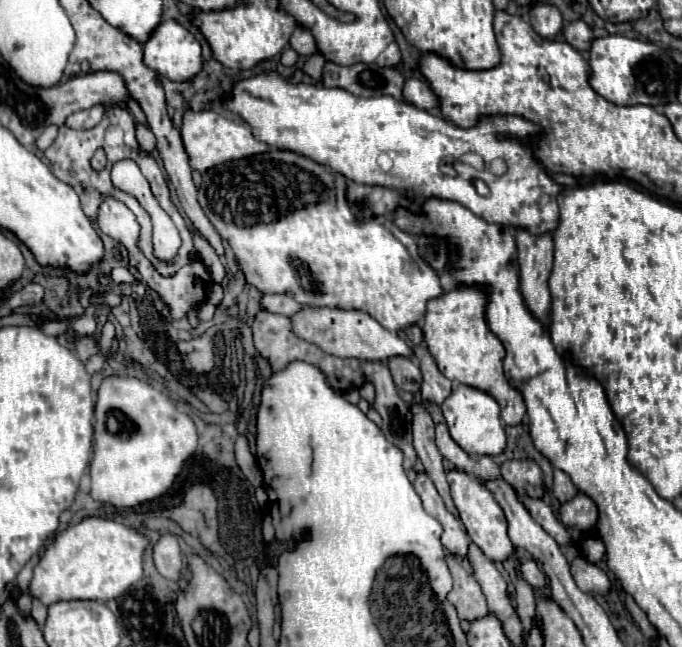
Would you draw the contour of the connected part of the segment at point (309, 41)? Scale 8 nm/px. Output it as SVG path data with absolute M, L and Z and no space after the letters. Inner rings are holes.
M298 26L290 38L290 46L300 54L300 56L312 56L316 52L316 44L314 38L310 34L310 30Z

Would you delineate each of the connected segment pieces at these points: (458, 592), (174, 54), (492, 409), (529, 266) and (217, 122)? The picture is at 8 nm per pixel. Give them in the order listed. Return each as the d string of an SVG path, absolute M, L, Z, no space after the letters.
M448 554L448 568L454 578L454 588L448 592L448 600L450 604L454 604L458 618L472 622L476 618L486 616L488 614L486 598L474 576L452 554Z
M164 20L144 44L144 64L172 82L188 82L202 70L202 48L184 26L174 20Z
M460 386L456 392L452 392L444 400L440 408L450 428L450 436L468 456L472 454L496 456L506 450L506 430L500 420L500 408L498 408L498 402L490 394L470 388L470 386Z
M516 230L516 264L518 264L518 278L520 278L520 292L524 298L526 308L532 312L536 320L540 320L546 328L550 324L550 290L548 290L548 276L552 270L552 236L532 236L526 230Z
M212 110L186 112L180 132L182 132L186 152L190 156L190 166L198 172L206 172L208 168L212 168L216 164L224 164L228 160L238 160L238 158L246 158L246 156L262 154L262 152L270 150L268 144L254 138L252 128L246 122L220 116Z

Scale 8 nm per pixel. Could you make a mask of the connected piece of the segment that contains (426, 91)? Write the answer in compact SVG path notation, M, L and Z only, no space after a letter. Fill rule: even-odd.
M416 78L406 80L404 84L404 100L424 108L424 110L436 110L438 108L438 96L432 92L428 82L420 82Z

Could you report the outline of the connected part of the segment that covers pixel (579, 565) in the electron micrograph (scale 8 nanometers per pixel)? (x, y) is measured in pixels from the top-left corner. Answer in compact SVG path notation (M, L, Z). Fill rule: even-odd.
M578 556L576 562L570 564L570 570L582 592L590 592L590 594L608 594L610 592L608 574L602 568L598 568L596 564L588 562L586 558Z

